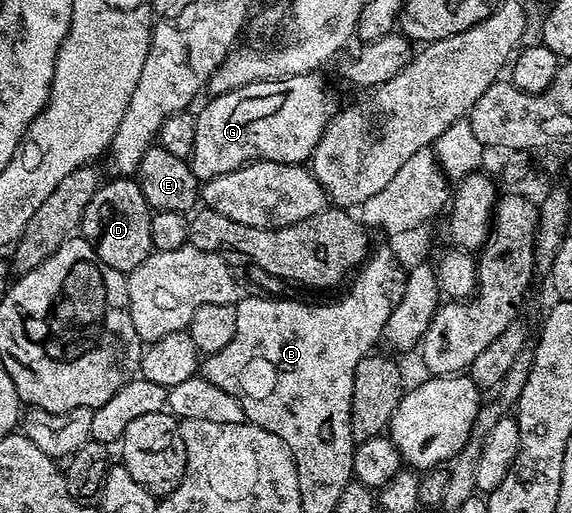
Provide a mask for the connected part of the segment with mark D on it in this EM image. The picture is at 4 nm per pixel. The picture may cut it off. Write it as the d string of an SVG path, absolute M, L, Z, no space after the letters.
M117 178L121 180L113 180L110 184L104 183L94 196L91 198L85 212L82 214L82 222L80 227L80 235L93 245L95 254L99 254L99 258L103 258L103 262L107 262L107 266L111 266L111 270L119 270L123 273L130 273L135 270L135 266L139 266L145 259L152 254L153 243L151 242L151 211L147 198L144 197L143 190L138 181L133 178Z

